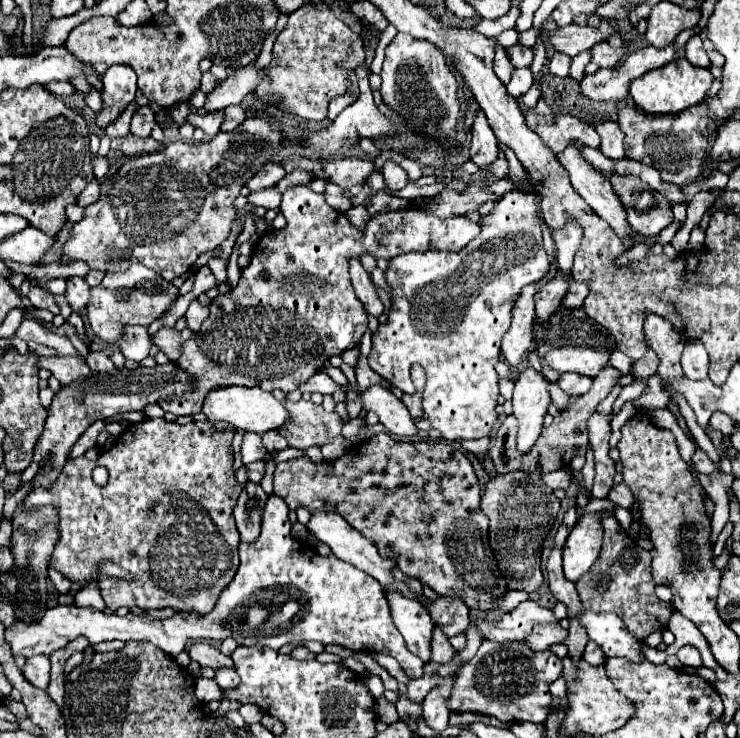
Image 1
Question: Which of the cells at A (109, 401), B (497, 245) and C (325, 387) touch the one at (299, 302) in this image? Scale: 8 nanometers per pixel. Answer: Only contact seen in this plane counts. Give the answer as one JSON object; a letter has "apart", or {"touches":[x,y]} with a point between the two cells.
{"A":{"touches":[180,394]},"B":{"touches":[441,249]},"C":{"touches":[308,378]}}

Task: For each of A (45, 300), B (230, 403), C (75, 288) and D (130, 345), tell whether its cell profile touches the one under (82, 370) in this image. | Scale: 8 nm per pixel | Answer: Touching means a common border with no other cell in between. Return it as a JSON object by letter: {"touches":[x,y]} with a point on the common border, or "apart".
{"A":"apart","B":"apart","C":"apart","D":"apart"}

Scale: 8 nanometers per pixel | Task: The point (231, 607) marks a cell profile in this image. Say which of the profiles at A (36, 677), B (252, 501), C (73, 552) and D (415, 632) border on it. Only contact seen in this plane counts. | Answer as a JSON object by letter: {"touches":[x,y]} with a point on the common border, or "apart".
{"A":{"touches":[37,655]},"B":{"touches":[260,523]},"C":{"touches":[220,592]},"D":{"touches":[400,632]}}

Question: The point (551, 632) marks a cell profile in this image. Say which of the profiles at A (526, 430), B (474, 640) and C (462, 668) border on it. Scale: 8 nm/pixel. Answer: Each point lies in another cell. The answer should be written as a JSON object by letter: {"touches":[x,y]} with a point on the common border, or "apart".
{"A":"apart","B":"apart","C":{"touches":[534,651]}}

